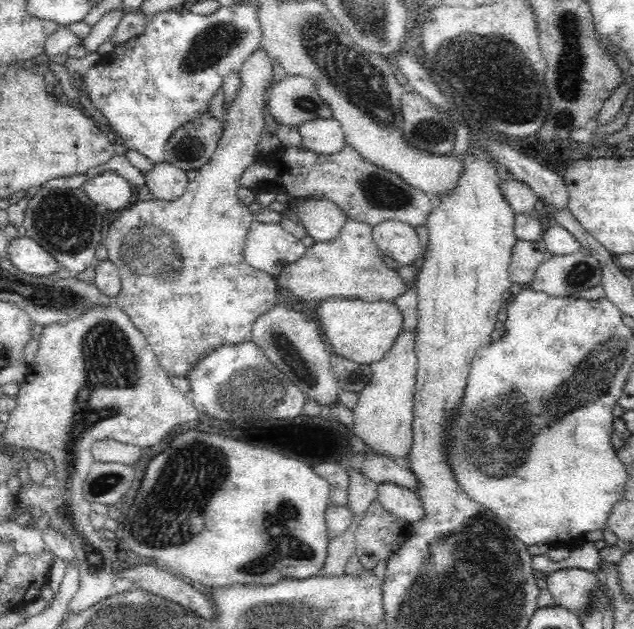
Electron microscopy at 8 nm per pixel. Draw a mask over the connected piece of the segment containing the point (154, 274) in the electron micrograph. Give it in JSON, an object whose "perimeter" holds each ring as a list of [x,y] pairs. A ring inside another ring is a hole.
{"perimeter":[[[260,48],[255,51],[251,57],[247,57],[242,63],[239,74],[239,87],[237,89],[234,99],[229,103],[231,109],[225,111],[225,129],[223,129],[219,142],[215,149],[215,155],[209,158],[209,161],[197,170],[197,175],[194,180],[189,181],[186,191],[183,196],[176,200],[160,200],[153,198],[148,201],[137,201],[125,208],[125,211],[120,213],[120,216],[113,221],[108,228],[107,239],[104,245],[108,250],[108,258],[116,265],[121,278],[121,289],[115,297],[115,304],[129,316],[129,319],[135,327],[142,332],[147,340],[148,346],[155,352],[159,365],[168,373],[168,375],[177,375],[183,377],[195,367],[195,361],[199,359],[199,355],[211,353],[213,348],[223,345],[223,343],[239,343],[243,341],[252,340],[252,326],[255,319],[258,319],[267,309],[273,307],[278,303],[276,294],[276,283],[272,275],[264,272],[259,272],[257,269],[252,269],[246,261],[244,261],[244,239],[245,235],[254,220],[253,214],[245,205],[239,205],[237,199],[237,190],[240,187],[240,179],[247,166],[253,163],[257,150],[257,143],[261,139],[263,131],[265,131],[265,116],[264,110],[266,107],[265,93],[275,81],[273,66],[275,63],[273,59],[267,56],[267,53]]]}

